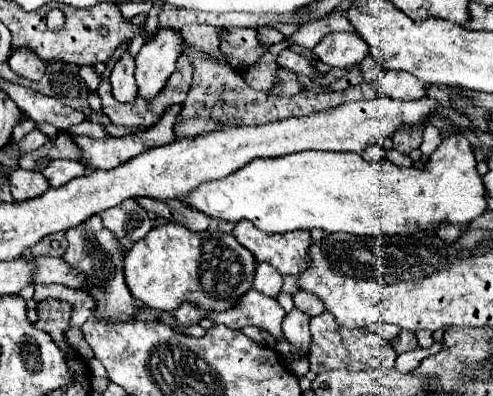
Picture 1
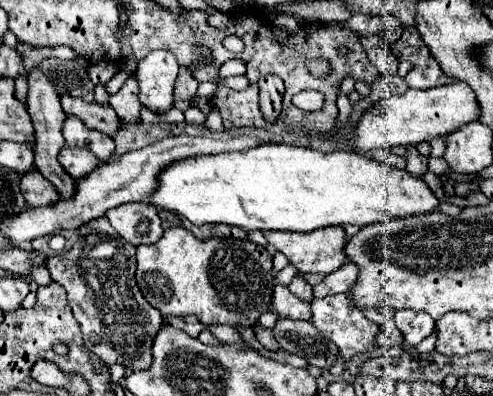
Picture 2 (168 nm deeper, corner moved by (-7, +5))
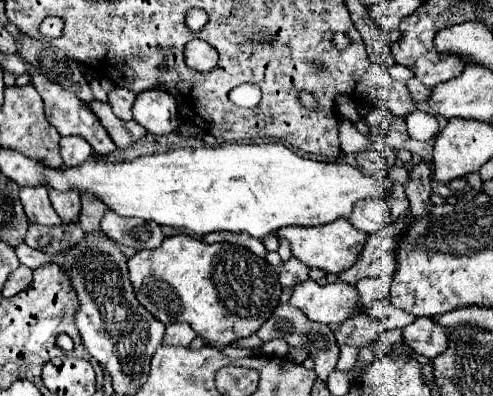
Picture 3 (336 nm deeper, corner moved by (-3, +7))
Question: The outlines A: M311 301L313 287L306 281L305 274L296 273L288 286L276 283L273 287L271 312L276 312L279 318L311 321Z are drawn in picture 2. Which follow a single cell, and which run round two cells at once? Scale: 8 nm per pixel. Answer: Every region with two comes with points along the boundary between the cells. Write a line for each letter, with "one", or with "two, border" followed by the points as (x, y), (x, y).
A: two, border (286, 287), (300, 298), (310, 301)

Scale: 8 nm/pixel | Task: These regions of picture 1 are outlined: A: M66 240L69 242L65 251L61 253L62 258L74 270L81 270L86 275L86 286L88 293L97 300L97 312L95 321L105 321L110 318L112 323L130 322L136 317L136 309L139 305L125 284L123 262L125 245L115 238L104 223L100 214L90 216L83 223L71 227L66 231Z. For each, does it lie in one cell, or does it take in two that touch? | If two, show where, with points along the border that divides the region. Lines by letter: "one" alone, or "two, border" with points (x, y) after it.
A: one

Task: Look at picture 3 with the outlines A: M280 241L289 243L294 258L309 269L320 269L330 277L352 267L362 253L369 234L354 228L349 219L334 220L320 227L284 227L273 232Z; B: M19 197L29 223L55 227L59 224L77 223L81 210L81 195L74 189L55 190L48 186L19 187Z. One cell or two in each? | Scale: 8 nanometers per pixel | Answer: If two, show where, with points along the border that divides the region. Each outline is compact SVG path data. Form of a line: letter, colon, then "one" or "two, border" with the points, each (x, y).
A: one
B: two, border (45, 186), (53, 210), (62, 222)

